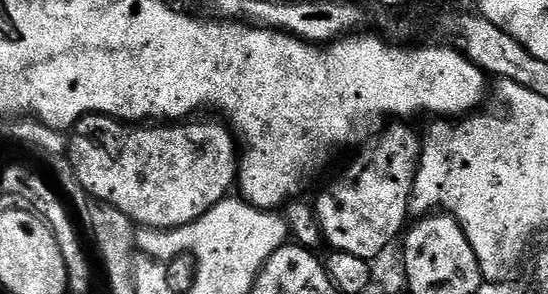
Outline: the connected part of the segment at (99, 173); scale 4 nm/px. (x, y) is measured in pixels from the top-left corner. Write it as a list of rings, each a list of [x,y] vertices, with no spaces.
[[[193,119],[188,123],[157,123],[149,127],[153,129],[125,127],[118,137],[107,138],[105,145],[89,137],[70,136],[67,141],[67,158],[73,168],[72,176],[94,199],[123,211],[123,215],[132,219],[134,226],[146,229],[183,227],[230,196],[237,179],[239,145],[230,126],[220,120],[197,120],[201,119]]]

